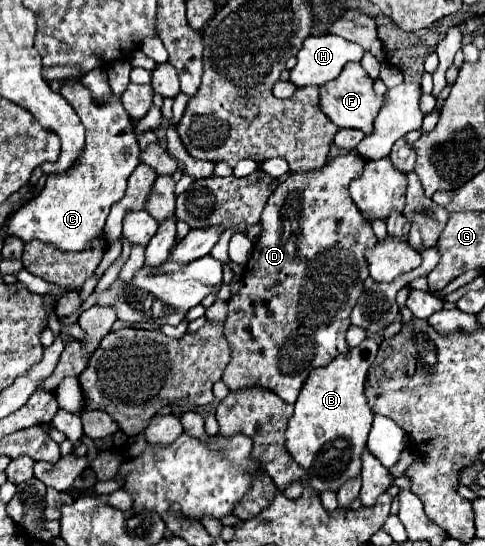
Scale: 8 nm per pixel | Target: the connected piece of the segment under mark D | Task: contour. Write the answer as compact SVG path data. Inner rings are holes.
M348 152L348 154L342 154L338 158L334 158L332 162L328 162L322 170L316 170L316 172L302 172L302 174L290 174L274 192L272 196L268 198L266 202L266 208L262 212L262 234L258 236L258 240L254 242L254 250L252 250L252 258L248 260L246 264L246 270L244 270L244 278L242 278L242 286L240 286L240 292L228 300L230 308L228 308L228 318L226 318L226 324L224 324L224 336L230 344L230 352L232 352L232 360L230 364L226 366L224 370L224 384L230 388L230 390L238 390L238 388L246 388L246 386L262 386L262 388L268 388L272 392L276 392L284 402L288 404L294 404L296 402L296 396L306 380L306 376L318 368L318 366L326 366L328 362L332 362L338 354L346 354L350 348L346 344L346 330L350 326L350 312L358 300L358 296L362 294L362 288L364 288L364 280L368 278L368 262L364 258L364 252L372 246L376 246L376 236L372 232L372 226L362 218L360 210L356 208L356 204L352 202L350 194L348 194L348 186L350 182L360 176L362 168L364 168L364 158L356 152Z

